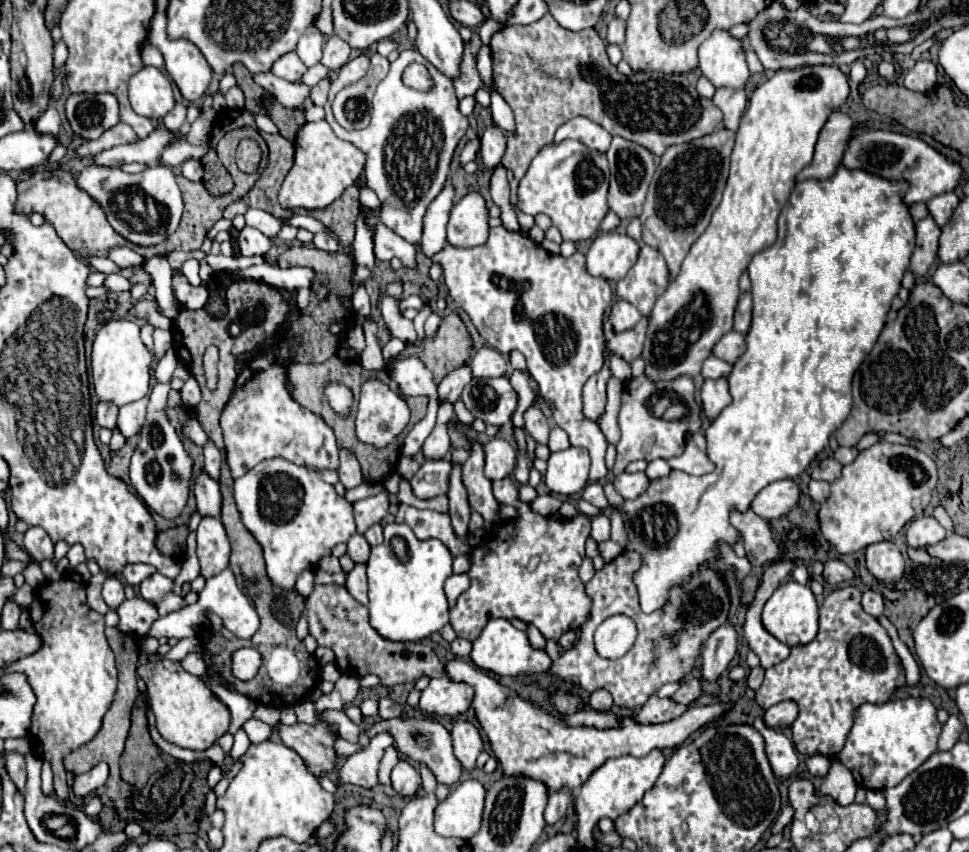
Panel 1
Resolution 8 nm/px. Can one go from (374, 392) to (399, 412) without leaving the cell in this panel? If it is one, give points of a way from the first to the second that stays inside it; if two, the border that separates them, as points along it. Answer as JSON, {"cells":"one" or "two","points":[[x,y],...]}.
{"cells":"one","points":[[398,406]]}

